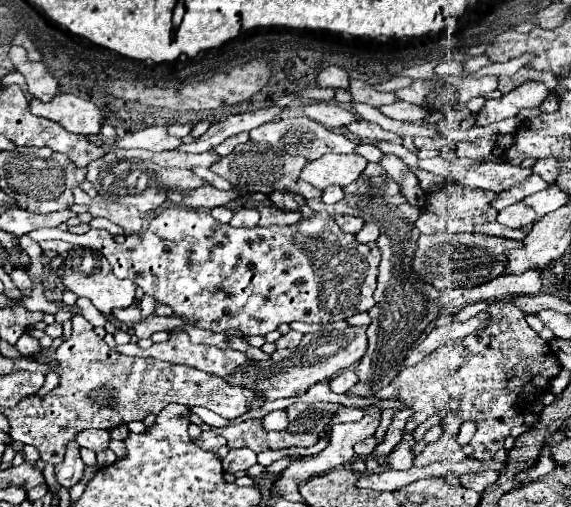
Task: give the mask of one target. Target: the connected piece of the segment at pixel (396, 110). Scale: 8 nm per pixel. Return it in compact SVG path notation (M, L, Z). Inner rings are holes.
M396 101L392 105L386 105L386 107L380 107L380 111L390 117L390 119L398 119L398 121L420 121L428 115L428 111L424 111L422 107L418 105L412 105L412 103L406 103L406 101Z

